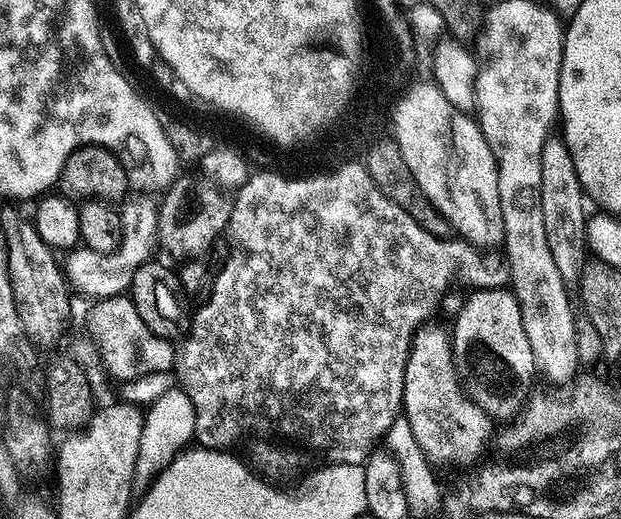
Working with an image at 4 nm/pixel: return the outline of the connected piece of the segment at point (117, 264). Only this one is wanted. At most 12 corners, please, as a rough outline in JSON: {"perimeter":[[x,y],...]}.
{"perimeter":[[153,199],[126,200],[121,246],[78,247],[65,280],[88,299],[120,297],[158,248]]}

